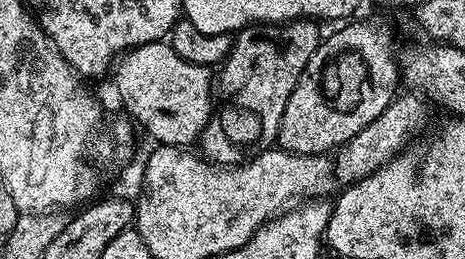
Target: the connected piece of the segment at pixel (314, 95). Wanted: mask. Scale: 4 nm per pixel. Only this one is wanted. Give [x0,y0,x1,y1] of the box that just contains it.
[276,21,399,154]

